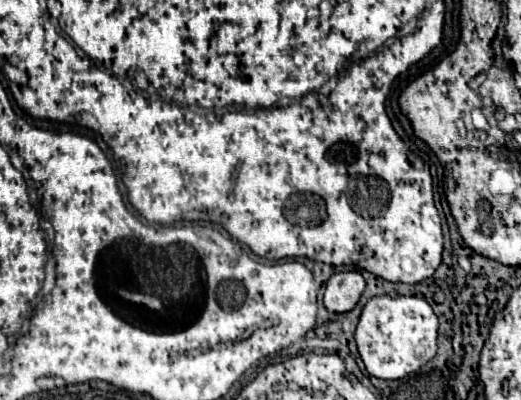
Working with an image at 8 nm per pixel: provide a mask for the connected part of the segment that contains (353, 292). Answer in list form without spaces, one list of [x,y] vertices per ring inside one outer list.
[[[338,272],[326,282],[324,306],[328,312],[350,312],[364,292],[364,278],[360,272]]]

